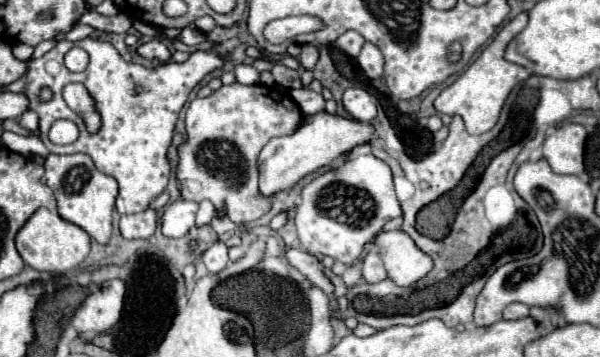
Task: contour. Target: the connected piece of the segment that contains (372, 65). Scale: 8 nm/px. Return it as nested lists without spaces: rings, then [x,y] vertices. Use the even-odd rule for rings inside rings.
[[[364,43],[362,53],[358,55],[358,65],[364,69],[368,79],[376,79],[376,77],[382,77],[384,57],[382,57],[382,53],[380,53],[380,49],[376,45]]]

